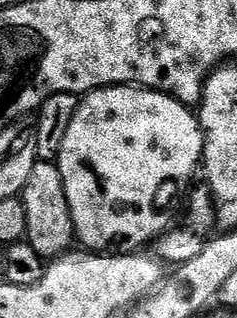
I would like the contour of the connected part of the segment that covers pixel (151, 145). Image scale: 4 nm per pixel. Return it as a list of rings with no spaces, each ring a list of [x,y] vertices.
[[[104,86],[83,95],[80,106],[74,112],[74,120],[70,120],[70,129],[66,131],[66,140],[62,140],[62,152],[58,165],[62,172],[62,184],[66,188],[66,200],[70,204],[70,216],[76,229],[75,241],[80,242],[88,252],[136,252],[144,245],[155,243],[165,233],[164,218],[156,207],[156,197],[167,182],[184,182],[192,173],[197,173],[204,156],[204,129],[200,127],[199,117],[189,107],[183,106],[177,98],[163,94],[157,90],[145,90],[142,86]]]

